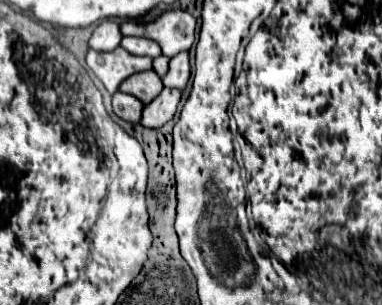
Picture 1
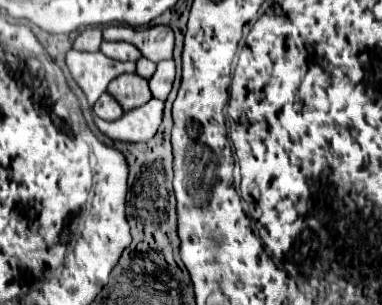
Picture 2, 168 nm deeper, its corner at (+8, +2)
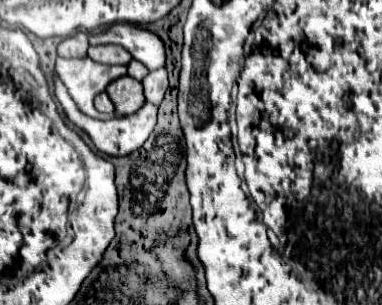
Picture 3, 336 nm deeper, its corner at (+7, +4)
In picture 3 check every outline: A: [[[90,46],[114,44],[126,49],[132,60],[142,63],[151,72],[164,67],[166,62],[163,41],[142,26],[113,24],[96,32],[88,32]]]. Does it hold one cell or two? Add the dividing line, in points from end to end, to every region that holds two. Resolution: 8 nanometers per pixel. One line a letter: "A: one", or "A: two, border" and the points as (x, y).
A: one

